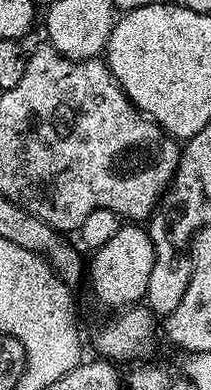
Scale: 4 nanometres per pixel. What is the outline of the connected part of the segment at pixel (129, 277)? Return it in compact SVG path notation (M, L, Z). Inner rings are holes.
M120 225L117 233L105 245L94 248L92 259L89 259L89 279L91 275L91 291L96 299L105 307L126 309L134 307L146 296L149 289L149 273L153 273L155 250L151 240L151 232L143 225Z

